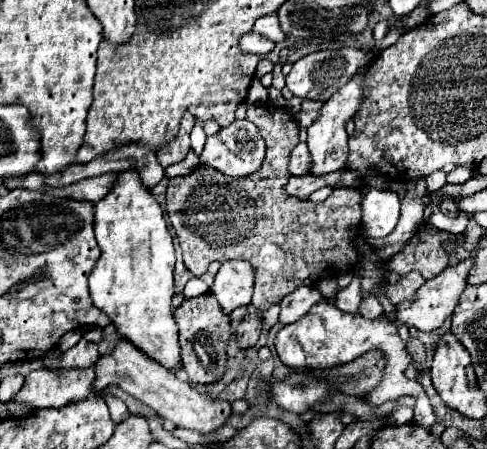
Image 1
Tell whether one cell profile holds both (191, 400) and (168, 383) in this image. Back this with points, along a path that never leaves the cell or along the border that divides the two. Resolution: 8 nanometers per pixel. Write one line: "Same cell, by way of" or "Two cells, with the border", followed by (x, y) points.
Same cell, by way of (190, 403), (180, 396)

